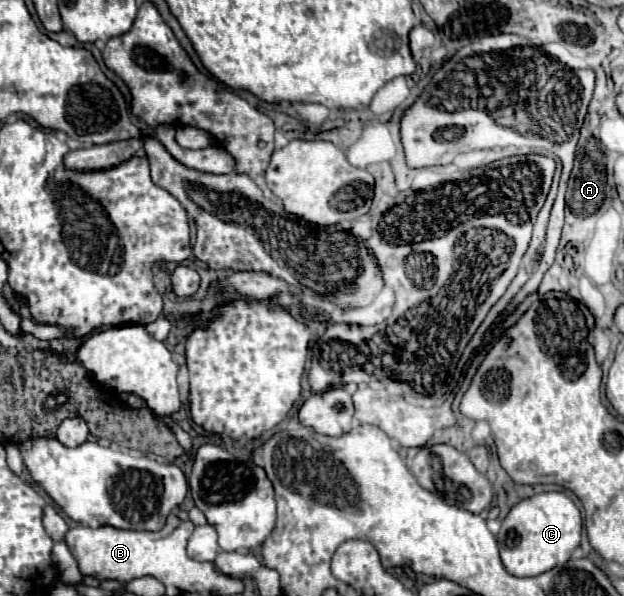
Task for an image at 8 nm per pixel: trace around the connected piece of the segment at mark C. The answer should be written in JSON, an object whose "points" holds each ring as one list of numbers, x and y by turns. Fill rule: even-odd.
{"points":[[561,491,539,493,517,503,503,519,497,543,505,569,515,577,535,577,553,567,565,565,581,541,581,513,577,505]]}

